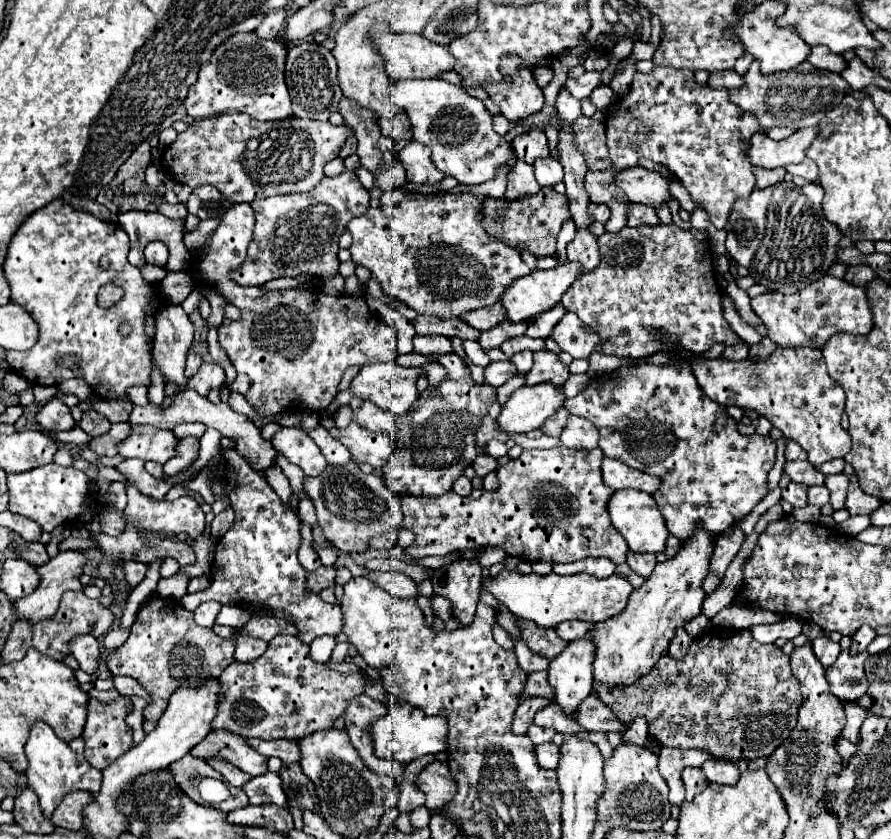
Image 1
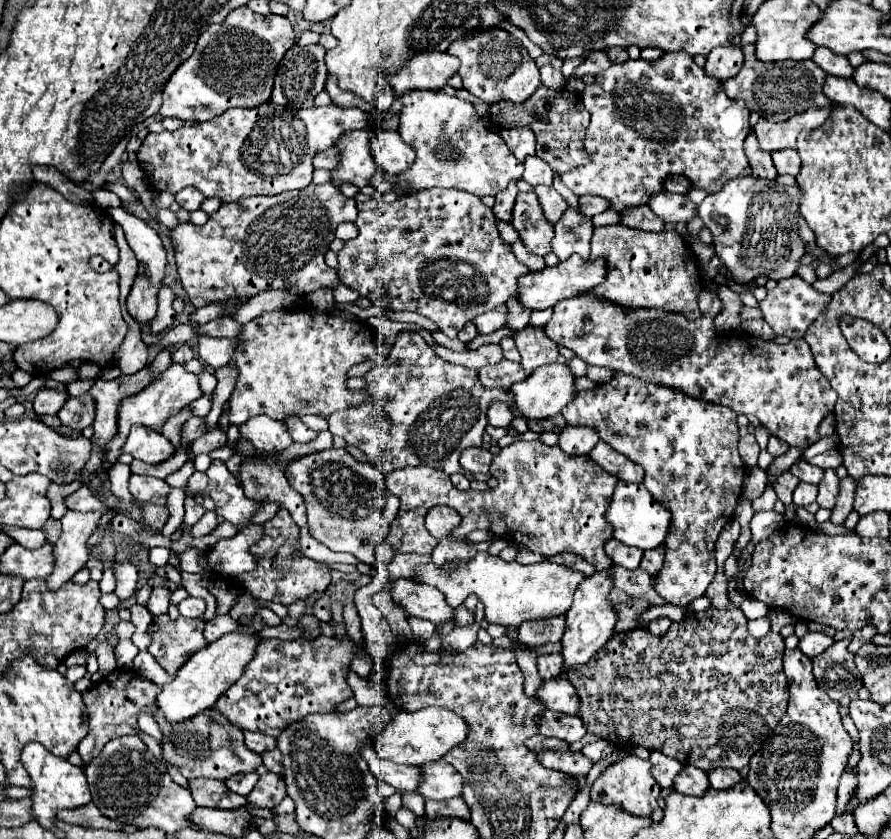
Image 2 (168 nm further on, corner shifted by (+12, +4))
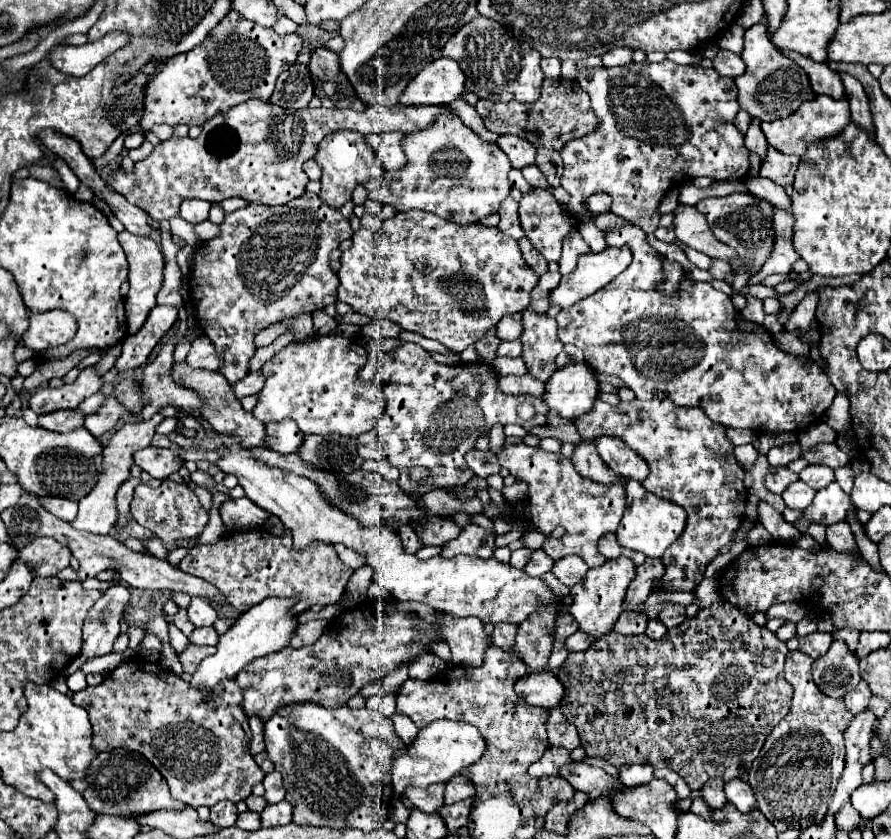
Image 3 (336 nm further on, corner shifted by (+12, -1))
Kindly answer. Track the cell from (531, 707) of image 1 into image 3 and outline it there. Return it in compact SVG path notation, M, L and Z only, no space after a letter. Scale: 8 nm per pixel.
M500 623L500 625L496 625L494 631L492 631L494 645L502 647L504 651L512 651L516 631L518 631L518 627L512 627L512 623Z

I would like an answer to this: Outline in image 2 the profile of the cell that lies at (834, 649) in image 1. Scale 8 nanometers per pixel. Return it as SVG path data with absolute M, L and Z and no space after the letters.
M806 632L806 636L800 640L798 648L808 658L814 658L814 656L822 654L824 650L828 650L832 644L834 644L834 640L828 634L824 634L824 632Z

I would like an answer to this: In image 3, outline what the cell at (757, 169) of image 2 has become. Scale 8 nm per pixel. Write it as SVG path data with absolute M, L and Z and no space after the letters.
M758 119L750 121L744 143L746 143L748 151L756 151L760 157L766 155L766 139L764 139L764 133L760 131L760 121Z

